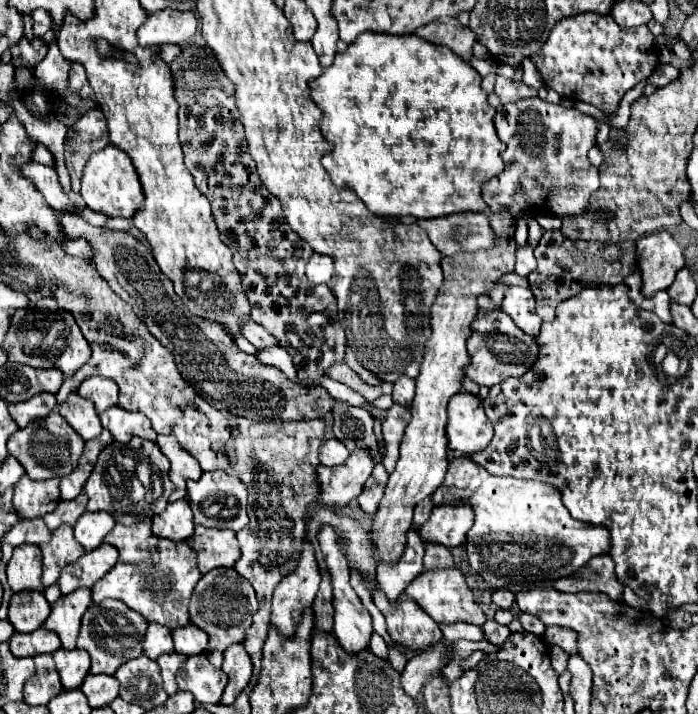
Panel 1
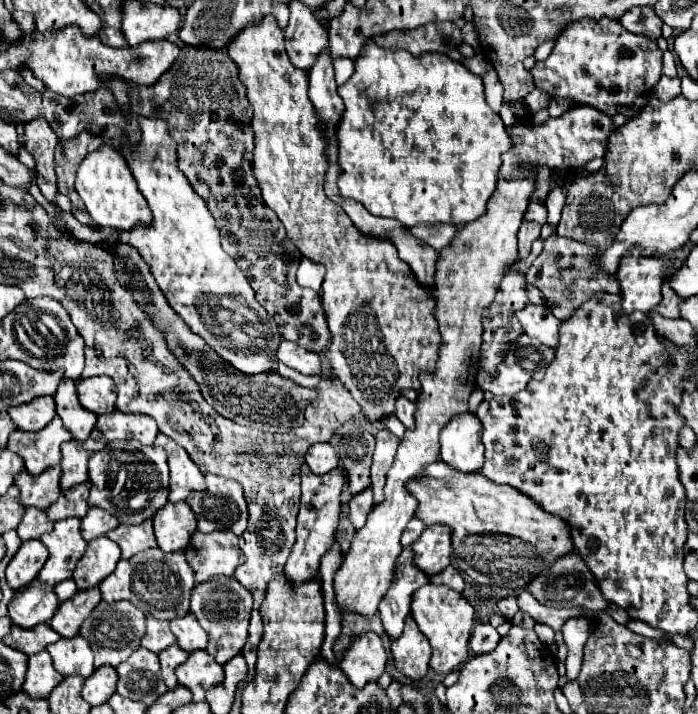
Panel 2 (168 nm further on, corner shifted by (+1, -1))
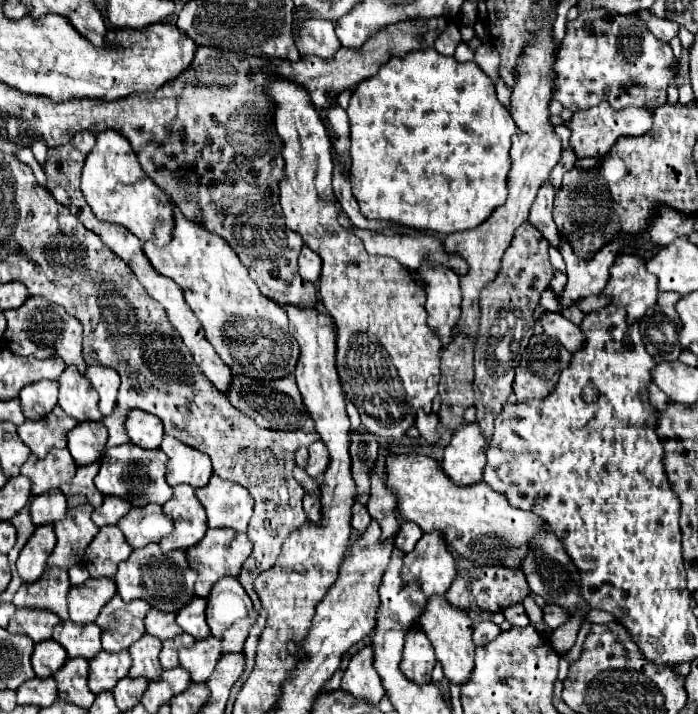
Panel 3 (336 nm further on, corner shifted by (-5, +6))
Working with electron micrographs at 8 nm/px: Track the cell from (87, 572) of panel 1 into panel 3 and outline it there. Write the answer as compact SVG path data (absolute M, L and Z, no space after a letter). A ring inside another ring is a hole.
M116 526L100 528L98 536L86 548L82 564L86 566L92 578L104 578L104 576L112 578L116 574L118 562L126 560L130 552L132 552L130 544L126 544L126 538Z

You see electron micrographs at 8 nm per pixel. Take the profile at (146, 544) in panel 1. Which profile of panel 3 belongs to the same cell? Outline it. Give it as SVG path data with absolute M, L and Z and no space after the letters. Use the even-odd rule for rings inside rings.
M146 504L142 508L132 508L118 522L118 528L132 548L144 548L150 542L160 542L168 536L172 532L172 520L158 504Z

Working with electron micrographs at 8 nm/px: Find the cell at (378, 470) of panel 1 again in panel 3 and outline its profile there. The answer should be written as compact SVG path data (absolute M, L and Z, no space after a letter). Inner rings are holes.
M354 504L352 506L352 526L358 530L358 532L364 532L366 526L370 524L370 514L368 514L368 508L364 504Z

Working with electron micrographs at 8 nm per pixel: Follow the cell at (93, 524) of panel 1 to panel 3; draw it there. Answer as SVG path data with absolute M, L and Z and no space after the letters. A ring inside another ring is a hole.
M106 496L104 502L102 502L102 506L94 510L92 520L94 520L94 524L96 524L98 528L102 528L102 526L112 526L112 524L116 524L122 516L126 516L126 512L128 512L130 508L132 508L132 506L130 506L126 500L118 498L118 496Z

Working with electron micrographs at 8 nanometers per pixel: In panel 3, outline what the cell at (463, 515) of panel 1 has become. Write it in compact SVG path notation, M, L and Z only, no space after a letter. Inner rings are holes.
M442 532L424 534L416 548L404 556L402 578L418 578L426 596L444 594L450 588L456 578L456 562L442 540Z

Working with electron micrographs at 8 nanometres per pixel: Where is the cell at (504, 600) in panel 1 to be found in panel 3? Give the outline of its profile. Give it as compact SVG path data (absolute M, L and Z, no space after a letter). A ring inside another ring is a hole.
M514 604L514 608L506 608L504 616L506 616L506 620L508 620L512 626L528 626L528 624L530 624L530 620L528 620L522 604Z

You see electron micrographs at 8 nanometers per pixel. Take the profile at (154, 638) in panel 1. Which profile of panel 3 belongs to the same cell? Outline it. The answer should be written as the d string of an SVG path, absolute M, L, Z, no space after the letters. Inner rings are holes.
M152 608L148 614L146 614L146 632L150 636L156 636L160 640L172 640L174 636L182 634L182 628L178 628L176 624L176 614L166 614L166 612L158 612L156 608Z

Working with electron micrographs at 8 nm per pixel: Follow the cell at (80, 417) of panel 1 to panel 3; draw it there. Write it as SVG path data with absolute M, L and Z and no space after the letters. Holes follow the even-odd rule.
M66 368L58 378L60 400L58 406L78 422L98 422L102 412L98 410L98 394L92 390L90 382L76 370Z

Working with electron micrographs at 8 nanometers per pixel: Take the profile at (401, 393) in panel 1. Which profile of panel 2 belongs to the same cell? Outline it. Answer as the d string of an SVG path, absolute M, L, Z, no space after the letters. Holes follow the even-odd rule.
M400 397L396 399L396 417L402 421L402 425L406 429L414 429L414 411L416 411L416 405L412 401L408 401L406 397Z

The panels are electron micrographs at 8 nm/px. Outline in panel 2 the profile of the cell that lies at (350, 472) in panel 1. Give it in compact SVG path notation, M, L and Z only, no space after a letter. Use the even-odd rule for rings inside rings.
M302 463L300 477L302 477L302 499L300 499L300 513L296 527L296 543L284 567L284 573L292 583L304 583L318 575L320 559L334 543L334 533L340 517L340 491L344 487L344 477L340 475L338 469L326 475L314 475L308 469L308 465Z

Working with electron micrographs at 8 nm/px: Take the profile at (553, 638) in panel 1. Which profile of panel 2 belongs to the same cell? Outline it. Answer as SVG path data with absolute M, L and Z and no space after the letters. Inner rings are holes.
M536 623L534 631L536 631L536 635L538 635L538 639L540 639L542 643L546 643L546 645L552 645L552 643L554 643L554 631L552 631L548 625Z

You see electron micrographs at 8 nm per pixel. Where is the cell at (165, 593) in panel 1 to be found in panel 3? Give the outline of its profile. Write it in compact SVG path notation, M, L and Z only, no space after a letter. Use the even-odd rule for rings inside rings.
M148 544L146 548L132 550L130 558L118 564L118 572L114 576L122 600L130 602L134 598L144 598L152 608L160 612L180 612L186 604L190 604L190 600L194 598L196 578L196 572L190 568L186 560L186 552L174 552L174 556L170 556L162 552L158 544Z

